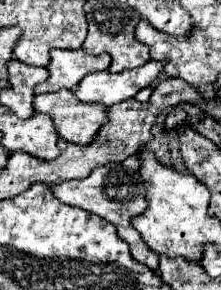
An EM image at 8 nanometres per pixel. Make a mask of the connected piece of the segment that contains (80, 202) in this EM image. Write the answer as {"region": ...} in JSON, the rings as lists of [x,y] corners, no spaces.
{"region":[[[135,158],[135,170],[125,168],[125,180],[123,180],[123,164],[113,162],[113,164],[107,164],[107,166],[101,166],[101,168],[93,170],[91,176],[87,176],[83,180],[69,180],[69,182],[55,184],[55,196],[65,204],[83,208],[83,210],[87,210],[95,216],[101,216],[103,220],[115,224],[119,228],[119,236],[123,240],[127,240],[127,244],[131,246],[131,256],[137,262],[143,262],[153,272],[157,272],[159,256],[147,248],[147,244],[141,240],[139,232],[131,226],[131,220],[147,210],[143,180],[139,180],[139,172],[137,172],[137,158]]]}

